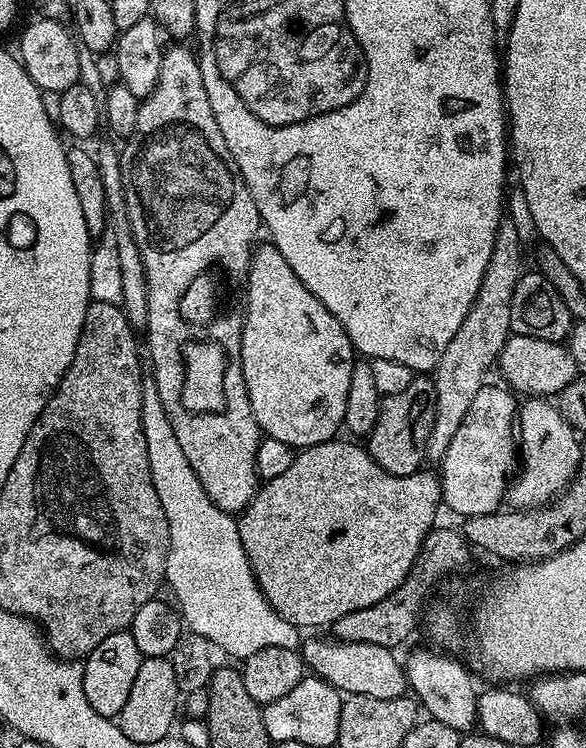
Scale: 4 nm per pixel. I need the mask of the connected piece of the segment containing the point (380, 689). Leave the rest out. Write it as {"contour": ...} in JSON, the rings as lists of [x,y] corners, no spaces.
{"contour":[[[335,638],[328,640],[308,640],[302,644],[304,663],[315,675],[331,684],[341,694],[370,694],[370,698],[393,700],[409,691],[405,676],[405,665],[396,661],[397,653],[390,648],[373,644],[353,644],[341,642]]]}

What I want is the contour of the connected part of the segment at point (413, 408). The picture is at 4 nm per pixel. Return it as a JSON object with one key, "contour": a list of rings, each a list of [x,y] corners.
{"contour":[[[416,378],[405,388],[383,397],[380,402],[378,422],[374,422],[374,430],[366,438],[368,453],[386,470],[395,476],[405,476],[421,471],[425,467],[426,442],[430,438],[430,430],[434,430],[434,414],[436,413],[436,386],[431,379]]]}

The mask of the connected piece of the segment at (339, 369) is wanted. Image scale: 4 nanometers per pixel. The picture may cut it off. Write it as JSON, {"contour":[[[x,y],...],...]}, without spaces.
{"contour":[[[271,242],[262,244],[255,249],[252,255],[252,261],[246,275],[246,283],[242,288],[244,325],[242,326],[242,334],[240,335],[240,365],[242,366],[242,374],[246,382],[246,390],[250,398],[252,413],[258,422],[261,433],[265,437],[273,436],[274,438],[278,438],[278,442],[286,442],[294,450],[303,450],[315,444],[331,440],[339,433],[336,431],[341,431],[344,415],[346,414],[346,394],[350,394],[350,374],[352,373],[354,363],[354,349],[350,338],[346,334],[346,330],[338,322],[338,318],[334,318],[334,314],[330,314],[330,310],[326,310],[326,306],[322,306],[322,302],[318,302],[318,298],[303,284],[298,278],[298,274],[294,274],[294,270],[290,270],[290,262],[286,262],[286,258],[282,258],[282,254],[275,244]]]}

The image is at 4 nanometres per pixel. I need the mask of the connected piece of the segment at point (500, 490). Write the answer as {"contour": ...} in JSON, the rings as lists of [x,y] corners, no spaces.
{"contour":[[[485,386],[474,394],[474,402],[470,402],[470,410],[466,410],[466,418],[462,418],[462,426],[458,426],[450,450],[446,450],[438,468],[443,507],[457,512],[460,518],[501,511],[510,481],[518,468],[518,440],[514,435],[518,424],[518,400],[507,387],[499,387]]]}

